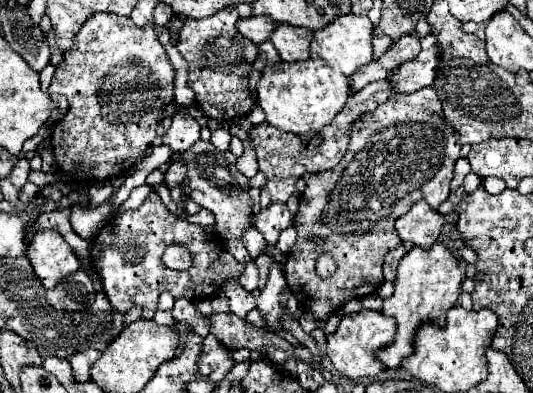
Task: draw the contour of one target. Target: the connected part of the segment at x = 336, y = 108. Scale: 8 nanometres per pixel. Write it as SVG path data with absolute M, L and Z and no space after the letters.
M312 56L300 62L278 62L276 66L266 66L258 82L258 104L264 110L268 124L308 138L334 120L344 108L348 92L348 78L338 70L332 70L318 56Z

